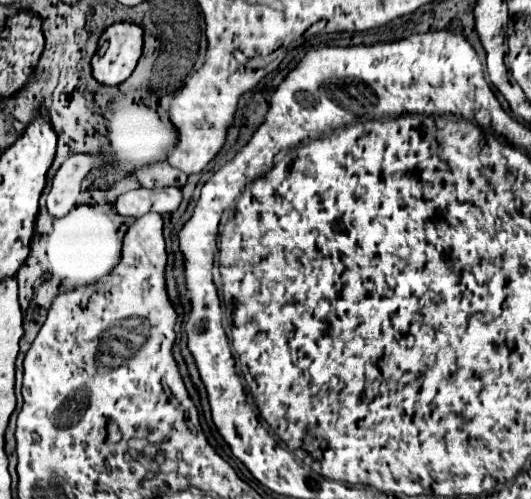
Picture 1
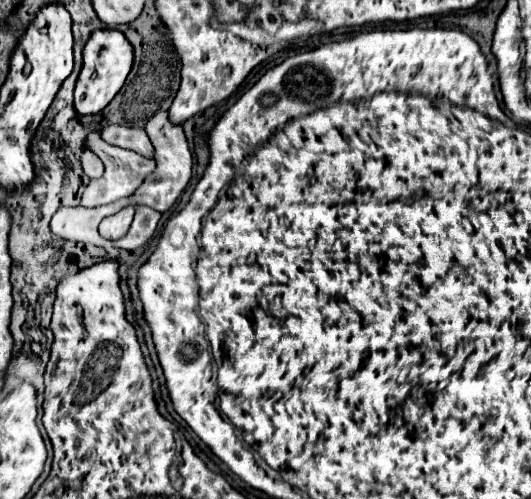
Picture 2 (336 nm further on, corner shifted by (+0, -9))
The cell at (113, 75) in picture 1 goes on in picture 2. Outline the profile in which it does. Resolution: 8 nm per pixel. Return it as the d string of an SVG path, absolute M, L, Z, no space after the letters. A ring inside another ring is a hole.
M96 30L84 44L84 64L74 86L74 110L82 116L98 114L122 88L130 68L132 68L132 46L126 36L118 30Z

